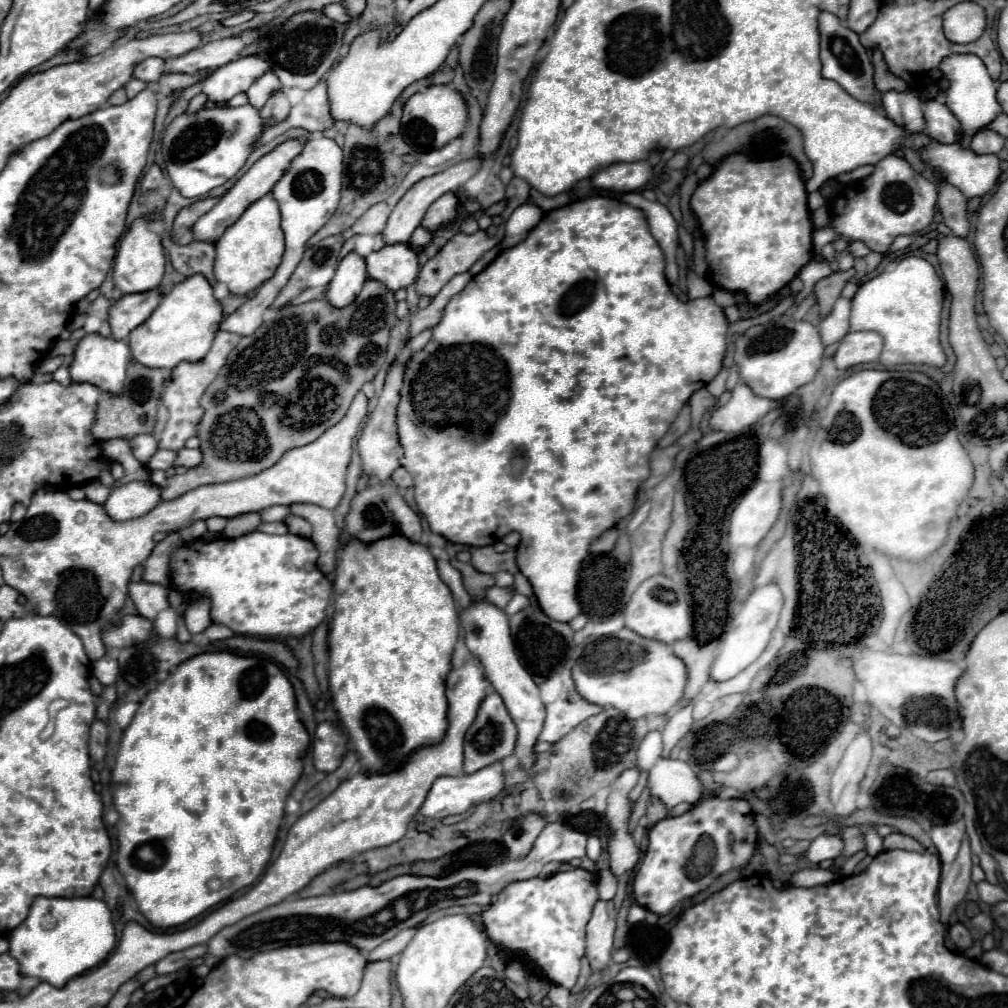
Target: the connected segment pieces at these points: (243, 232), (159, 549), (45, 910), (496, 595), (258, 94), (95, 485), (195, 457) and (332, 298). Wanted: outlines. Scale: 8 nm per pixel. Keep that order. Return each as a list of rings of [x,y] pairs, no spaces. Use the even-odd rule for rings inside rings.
[[[272,193],[264,195],[256,203],[252,203],[244,215],[226,229],[226,233],[214,243],[216,245],[216,263],[214,275],[218,281],[226,283],[230,293],[246,295],[258,289],[266,279],[270,279],[284,255],[284,237],[278,225],[278,203]]]
[[[168,533],[150,553],[150,557],[144,563],[144,573],[142,573],[142,581],[146,583],[158,583],[168,587],[170,585],[170,557],[174,553],[174,549],[178,549],[182,545],[182,539],[178,535]]]
[[[36,897],[28,917],[8,935],[8,953],[18,961],[20,973],[38,977],[54,987],[64,987],[70,979],[100,965],[116,945],[116,933],[110,919],[110,909],[94,897]]]
[[[490,587],[486,597],[490,597],[490,601],[494,601],[494,605],[502,605],[502,609],[504,609],[506,607],[506,597],[510,597],[510,593],[506,593],[506,589]]]
[[[264,73],[246,93],[248,93],[248,99],[250,99],[250,105],[258,105],[258,109],[262,109],[262,105],[268,101],[268,97],[282,89],[278,77],[274,77],[274,73]]]
[[[92,481],[92,483],[84,485],[86,499],[90,499],[92,503],[102,503],[102,501],[106,501],[106,497],[108,497],[108,489],[110,489],[110,487],[102,485],[100,481]]]
[[[184,447],[184,449],[178,451],[174,467],[178,467],[178,465],[196,467],[196,465],[200,465],[200,461],[202,461],[202,451],[200,449],[188,449],[188,447]]]
[[[348,253],[340,261],[340,265],[336,267],[334,279],[330,281],[330,285],[328,285],[326,293],[324,293],[324,299],[332,307],[342,309],[342,307],[350,305],[358,297],[358,293],[360,293],[366,279],[368,277],[366,277],[364,259],[360,255],[356,255],[356,253]]]

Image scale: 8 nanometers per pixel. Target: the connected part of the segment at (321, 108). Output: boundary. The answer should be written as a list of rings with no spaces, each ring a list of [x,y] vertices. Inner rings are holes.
[[[320,81],[314,89],[310,89],[306,93],[306,97],[298,105],[294,105],[294,109],[286,121],[278,123],[276,129],[266,131],[266,137],[262,137],[262,145],[266,141],[270,141],[272,137],[282,135],[290,127],[304,127],[312,133],[322,133],[322,131],[330,129],[332,125],[334,125],[334,119],[330,117],[330,111],[326,105],[326,85],[322,85],[322,81]]]

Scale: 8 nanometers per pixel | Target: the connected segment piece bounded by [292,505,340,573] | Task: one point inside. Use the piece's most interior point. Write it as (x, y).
(325, 532)

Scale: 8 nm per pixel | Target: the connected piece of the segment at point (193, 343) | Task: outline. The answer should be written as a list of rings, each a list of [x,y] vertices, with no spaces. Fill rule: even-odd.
[[[188,277],[174,285],[172,291],[162,297],[154,313],[130,333],[128,343],[132,357],[146,367],[158,369],[174,369],[182,361],[200,361],[210,351],[214,335],[220,329],[220,321],[222,307],[216,301],[206,277]]]

